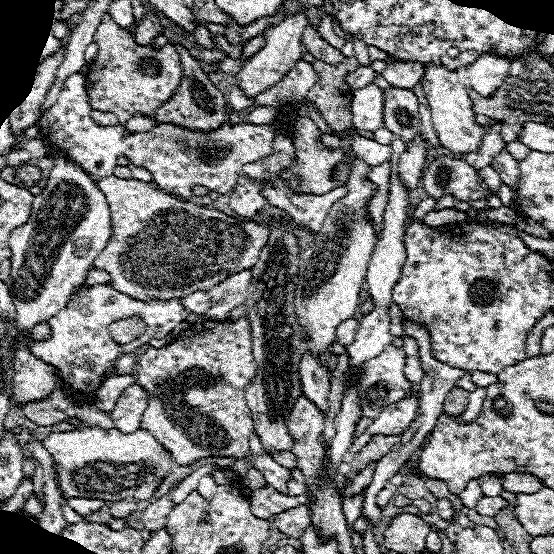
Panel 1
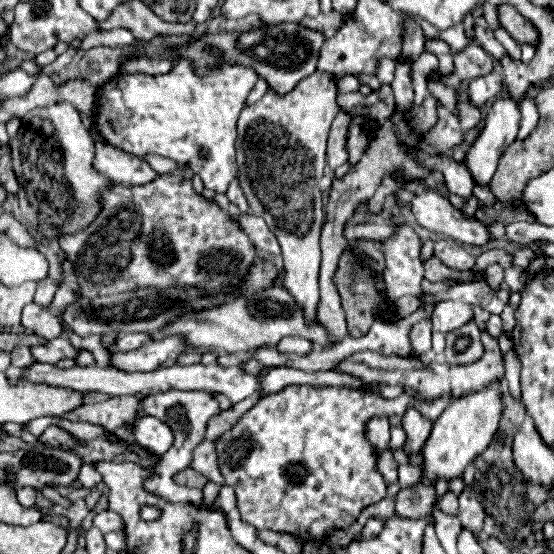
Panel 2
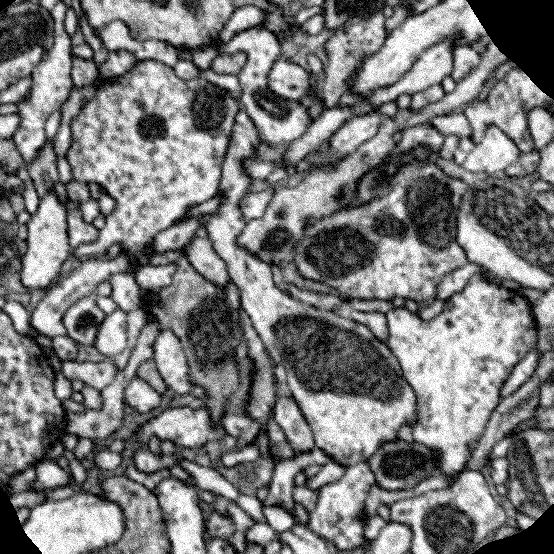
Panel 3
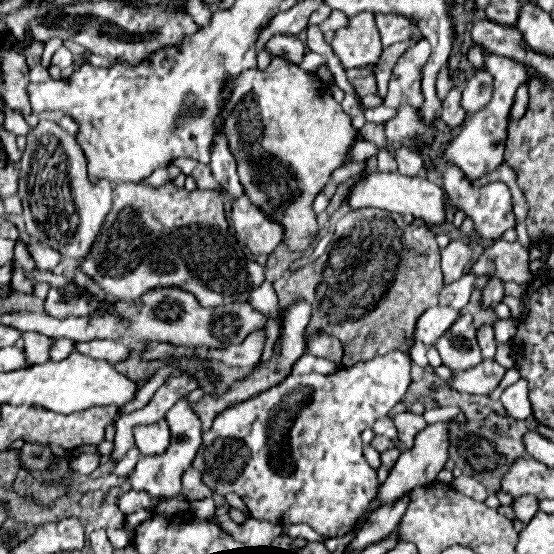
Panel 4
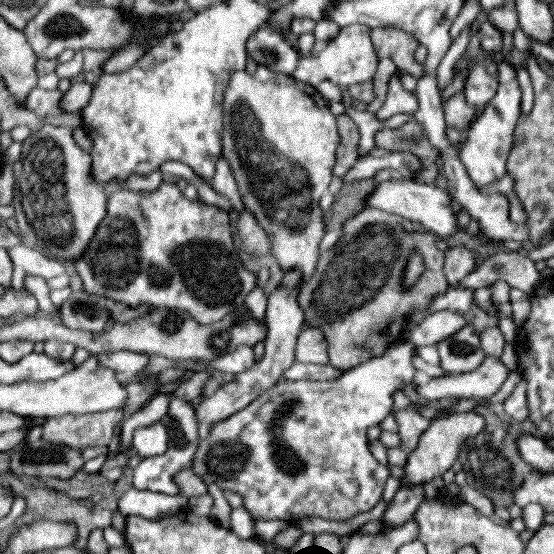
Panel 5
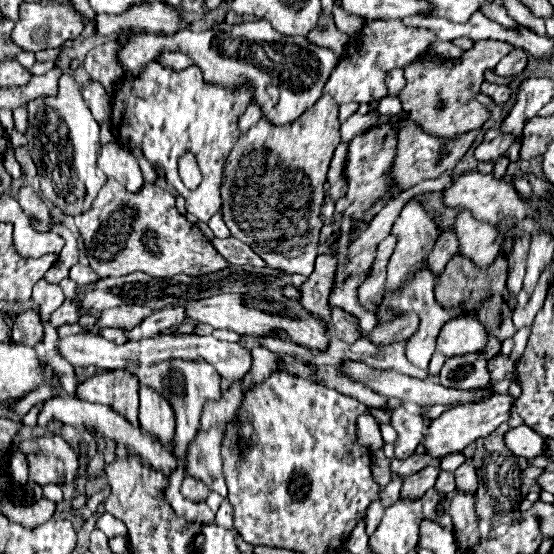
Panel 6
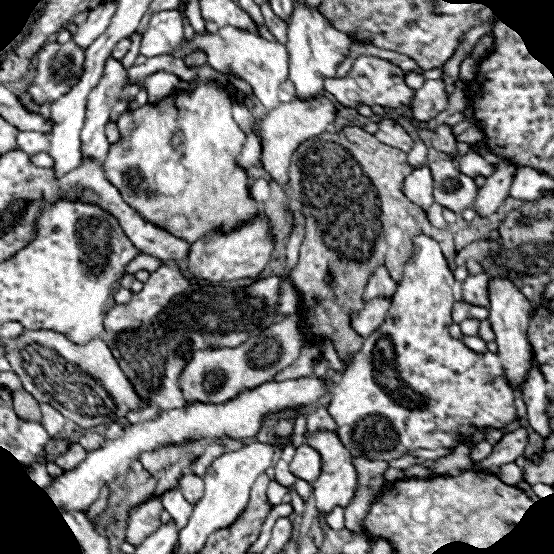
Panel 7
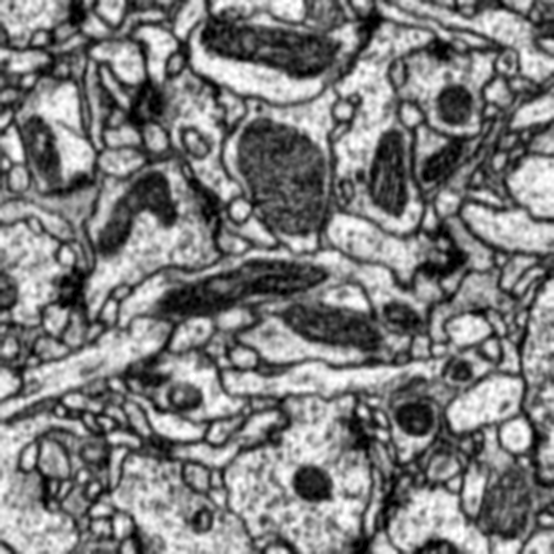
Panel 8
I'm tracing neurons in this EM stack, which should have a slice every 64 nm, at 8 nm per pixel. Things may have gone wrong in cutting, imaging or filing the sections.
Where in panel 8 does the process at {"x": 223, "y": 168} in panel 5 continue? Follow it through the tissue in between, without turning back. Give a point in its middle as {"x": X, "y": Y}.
{"x": 239, "y": 210}

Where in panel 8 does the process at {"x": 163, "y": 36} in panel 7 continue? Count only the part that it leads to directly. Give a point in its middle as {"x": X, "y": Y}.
{"x": 375, "y": 155}

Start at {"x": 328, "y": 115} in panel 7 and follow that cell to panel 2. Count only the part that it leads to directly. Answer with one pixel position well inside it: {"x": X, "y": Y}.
{"x": 434, "y": 212}

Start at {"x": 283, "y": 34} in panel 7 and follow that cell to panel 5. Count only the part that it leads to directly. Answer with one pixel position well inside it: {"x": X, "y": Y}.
{"x": 458, "y": 116}

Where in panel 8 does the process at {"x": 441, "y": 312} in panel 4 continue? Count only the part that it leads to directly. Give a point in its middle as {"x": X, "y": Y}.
{"x": 467, "y": 330}

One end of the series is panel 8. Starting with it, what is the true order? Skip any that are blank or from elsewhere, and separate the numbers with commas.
8, 1, 6, 2, 3, 5, 4, 7

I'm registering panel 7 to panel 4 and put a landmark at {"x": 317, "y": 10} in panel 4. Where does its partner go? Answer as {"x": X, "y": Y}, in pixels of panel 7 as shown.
{"x": 116, "y": 56}

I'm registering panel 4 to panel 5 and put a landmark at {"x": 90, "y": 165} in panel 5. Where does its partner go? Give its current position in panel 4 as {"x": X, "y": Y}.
{"x": 93, "y": 157}

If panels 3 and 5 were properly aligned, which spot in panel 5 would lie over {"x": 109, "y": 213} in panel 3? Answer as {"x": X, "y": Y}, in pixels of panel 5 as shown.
{"x": 377, "y": 424}

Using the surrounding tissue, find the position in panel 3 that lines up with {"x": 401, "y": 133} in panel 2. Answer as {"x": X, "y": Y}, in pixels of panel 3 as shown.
{"x": 248, "y": 469}

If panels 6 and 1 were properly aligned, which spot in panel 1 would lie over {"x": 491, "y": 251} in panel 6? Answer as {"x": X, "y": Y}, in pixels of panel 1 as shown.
{"x": 309, "y": 78}

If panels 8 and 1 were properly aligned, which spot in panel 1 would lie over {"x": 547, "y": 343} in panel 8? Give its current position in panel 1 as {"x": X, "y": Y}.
{"x": 400, "y": 28}

